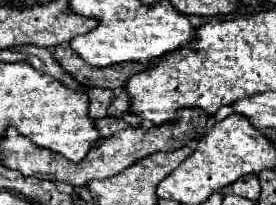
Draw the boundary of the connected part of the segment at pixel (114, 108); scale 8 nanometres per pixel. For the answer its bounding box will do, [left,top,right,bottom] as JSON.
[107,91,129,115]

